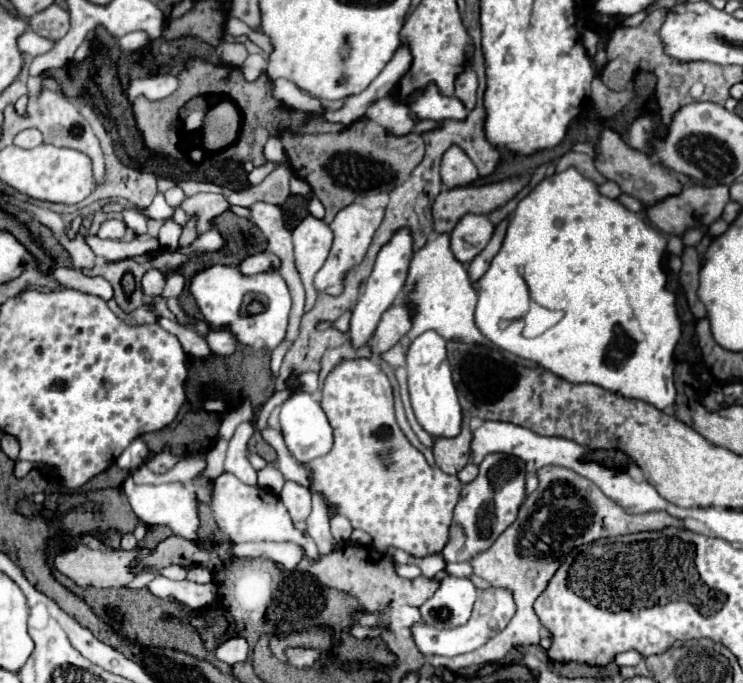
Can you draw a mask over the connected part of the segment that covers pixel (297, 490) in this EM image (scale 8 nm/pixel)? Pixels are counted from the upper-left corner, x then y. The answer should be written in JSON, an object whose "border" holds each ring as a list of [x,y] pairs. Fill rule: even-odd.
{"border":[[[286,482],[282,496],[286,498],[286,508],[294,522],[308,518],[312,510],[312,494],[306,486],[300,486],[296,482]]]}

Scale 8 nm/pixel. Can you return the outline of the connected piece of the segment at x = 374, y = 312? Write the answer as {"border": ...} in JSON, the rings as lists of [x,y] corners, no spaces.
{"border":[[[398,228],[392,238],[380,248],[378,256],[376,256],[376,262],[374,262],[374,270],[370,274],[370,278],[366,280],[364,288],[362,288],[362,294],[354,306],[354,312],[352,312],[352,320],[350,320],[350,338],[352,338],[352,344],[358,348],[362,344],[366,344],[382,314],[398,300],[400,292],[404,290],[404,284],[406,284],[406,276],[408,276],[408,268],[410,268],[410,260],[414,256],[414,250],[412,250],[412,230],[410,228]]]}

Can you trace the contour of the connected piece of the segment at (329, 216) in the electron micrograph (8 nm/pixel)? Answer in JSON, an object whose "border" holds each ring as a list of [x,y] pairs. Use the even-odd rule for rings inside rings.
{"border":[[[368,118],[356,120],[352,126],[348,126],[340,134],[294,134],[294,132],[284,132],[282,144],[286,150],[286,156],[290,158],[290,164],[294,172],[306,180],[314,192],[314,196],[324,204],[326,208],[326,218],[324,222],[330,224],[334,216],[352,204],[354,194],[366,194],[366,192],[390,192],[396,184],[402,184],[412,168],[420,164],[424,156],[424,142],[420,140],[418,134],[408,134],[404,138],[394,138],[392,134],[384,132],[380,126],[374,126],[376,122]],[[374,136],[374,140],[370,140]],[[386,138],[386,142],[382,142]],[[388,140],[406,140],[408,146],[402,148],[392,148]],[[368,174],[388,174],[388,176],[368,176]]]}

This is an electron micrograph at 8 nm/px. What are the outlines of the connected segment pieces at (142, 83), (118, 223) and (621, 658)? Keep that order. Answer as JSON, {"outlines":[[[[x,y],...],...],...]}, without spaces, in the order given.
{"outlines":[[[[170,74],[152,76],[146,80],[134,80],[128,88],[128,100],[134,102],[138,96],[146,96],[148,100],[162,100],[170,96],[178,88],[178,78]]],[[[108,220],[100,226],[98,238],[110,238],[110,240],[126,240],[128,238],[128,228],[122,220]]],[[[630,650],[630,652],[624,652],[624,654],[618,654],[618,656],[614,656],[614,662],[618,664],[618,666],[636,666],[638,662],[640,662],[640,654],[638,652],[634,652],[634,650]]]]}

